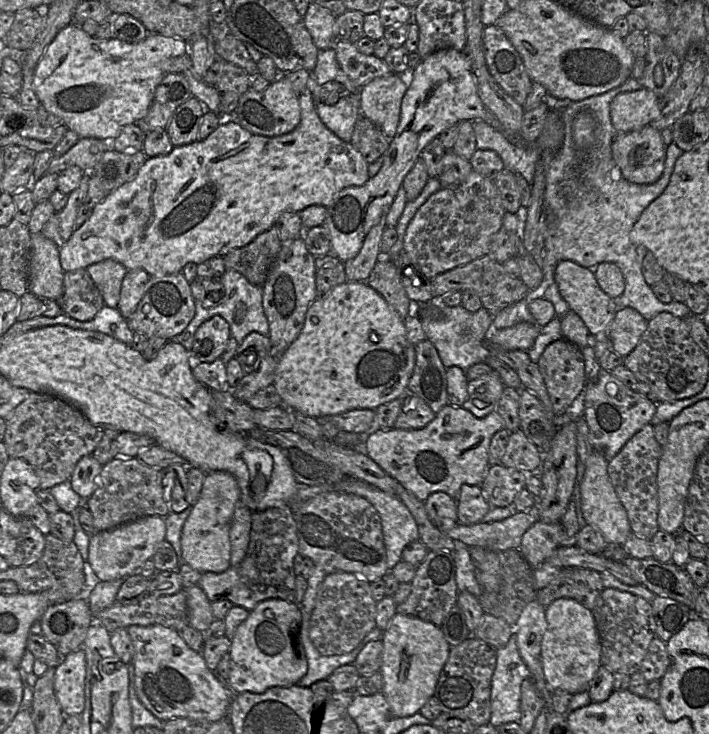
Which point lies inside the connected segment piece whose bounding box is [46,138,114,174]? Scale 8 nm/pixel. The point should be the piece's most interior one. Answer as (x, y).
(80, 155)

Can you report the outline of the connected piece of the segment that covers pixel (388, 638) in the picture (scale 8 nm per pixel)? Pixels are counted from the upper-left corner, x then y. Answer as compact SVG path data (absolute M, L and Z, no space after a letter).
M396 613L384 631L382 666L385 695L392 715L410 717L420 713L422 707L434 696L441 672L448 660L451 646L442 628L418 617Z

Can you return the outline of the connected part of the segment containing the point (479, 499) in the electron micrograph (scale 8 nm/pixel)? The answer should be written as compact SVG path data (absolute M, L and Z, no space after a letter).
M463 484L457 499L458 521L464 525L472 525L482 521L491 509L480 485Z

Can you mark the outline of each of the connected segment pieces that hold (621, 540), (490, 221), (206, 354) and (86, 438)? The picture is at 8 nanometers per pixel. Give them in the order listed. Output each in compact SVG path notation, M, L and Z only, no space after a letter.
M594 451L585 462L585 473L581 483L581 508L587 524L597 528L609 545L623 546L633 533L626 509L617 496L608 475L609 461Z
M472 170L463 183L454 188L439 189L417 210L407 226L403 250L423 277L432 282L437 275L489 255L492 237L502 228L505 213L495 181Z
M221 316L204 321L194 333L190 360L199 364L219 359L230 337L229 325Z
M30 392L6 419L4 444L9 458L24 459L34 470L39 479L39 488L50 490L53 486L70 480L78 461L92 454L102 439L104 427L93 425L73 405L62 398L47 393Z

